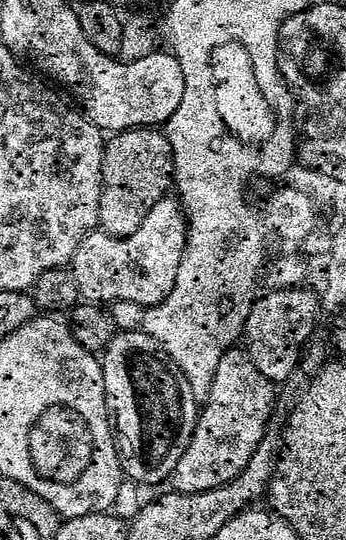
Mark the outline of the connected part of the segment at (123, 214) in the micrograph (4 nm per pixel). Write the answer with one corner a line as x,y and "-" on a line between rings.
157,127
115,131
102,145
102,185
98,228
109,236
132,234
144,222
148,210
171,191
174,179
174,151
165,131

